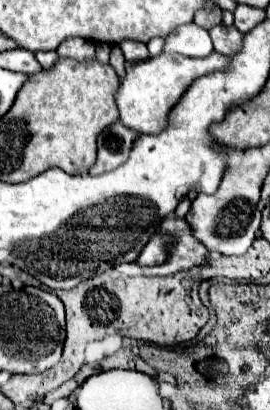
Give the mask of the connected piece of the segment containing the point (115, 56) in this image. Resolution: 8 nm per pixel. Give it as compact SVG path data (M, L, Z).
M117 44L111 48L111 60L109 60L109 64L123 78L123 74L125 74L125 58L123 58L123 52L121 52L121 48Z

